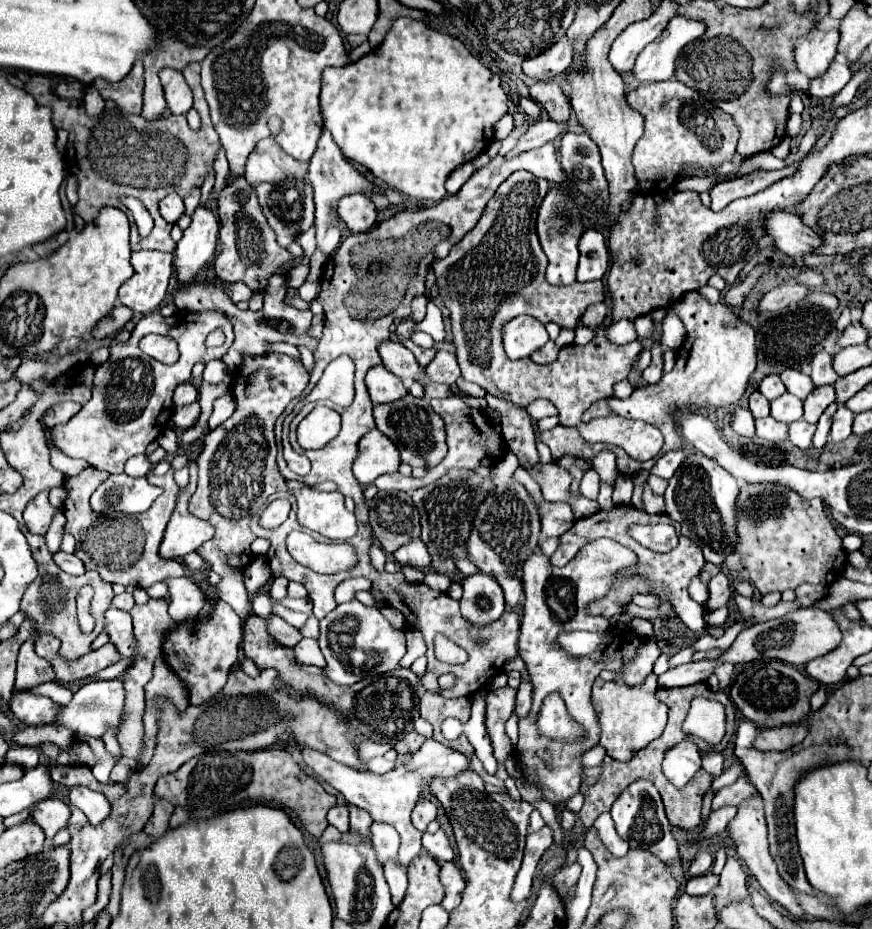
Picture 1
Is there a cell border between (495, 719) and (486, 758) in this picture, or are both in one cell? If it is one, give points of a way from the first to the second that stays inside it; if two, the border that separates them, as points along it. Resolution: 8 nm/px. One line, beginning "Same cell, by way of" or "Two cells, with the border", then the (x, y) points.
Two cells, with the border (485, 697), (485, 727), (489, 739), (492, 743), (494, 758), (496, 758), (496, 760), (499, 763)

